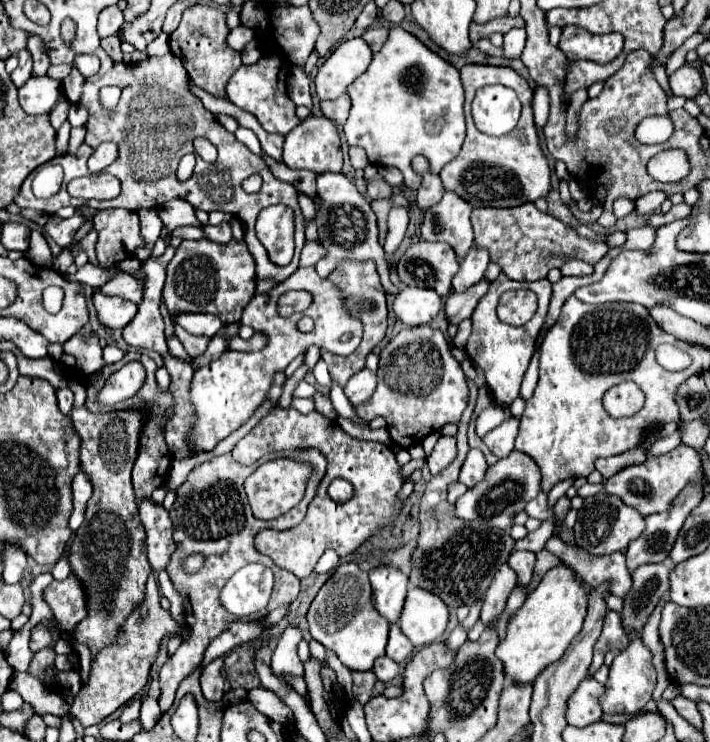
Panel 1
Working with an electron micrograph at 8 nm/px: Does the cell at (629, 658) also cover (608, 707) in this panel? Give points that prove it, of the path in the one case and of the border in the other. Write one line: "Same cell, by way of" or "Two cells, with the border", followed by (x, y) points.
Same cell, by way of (623, 681)

